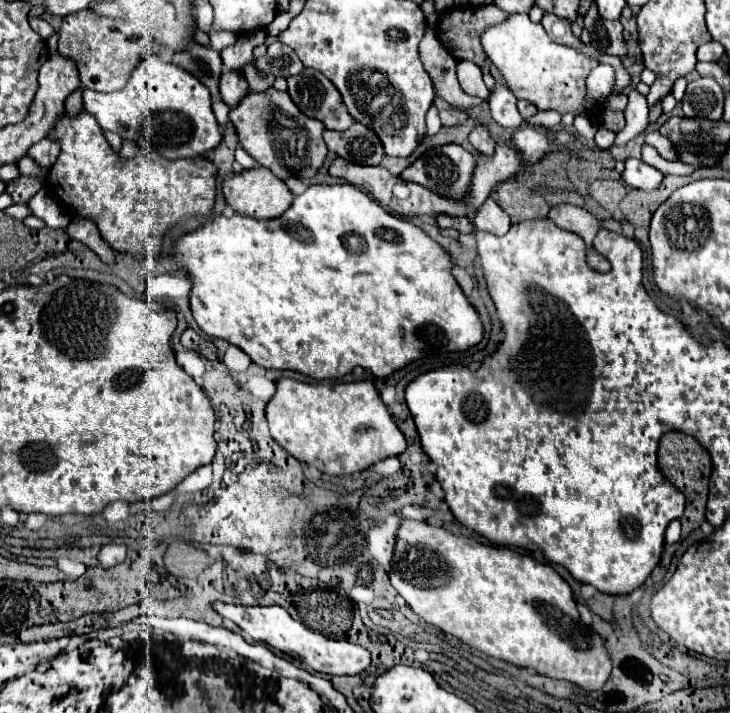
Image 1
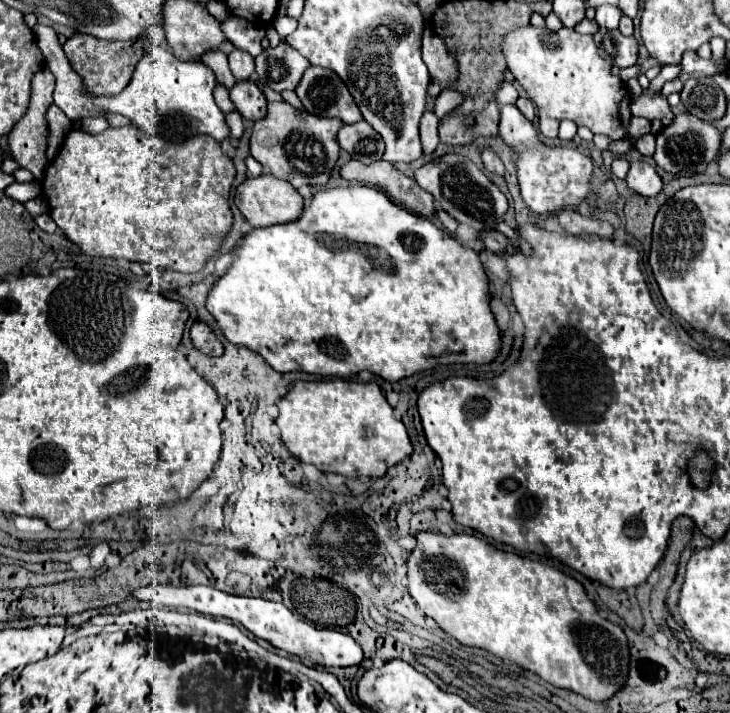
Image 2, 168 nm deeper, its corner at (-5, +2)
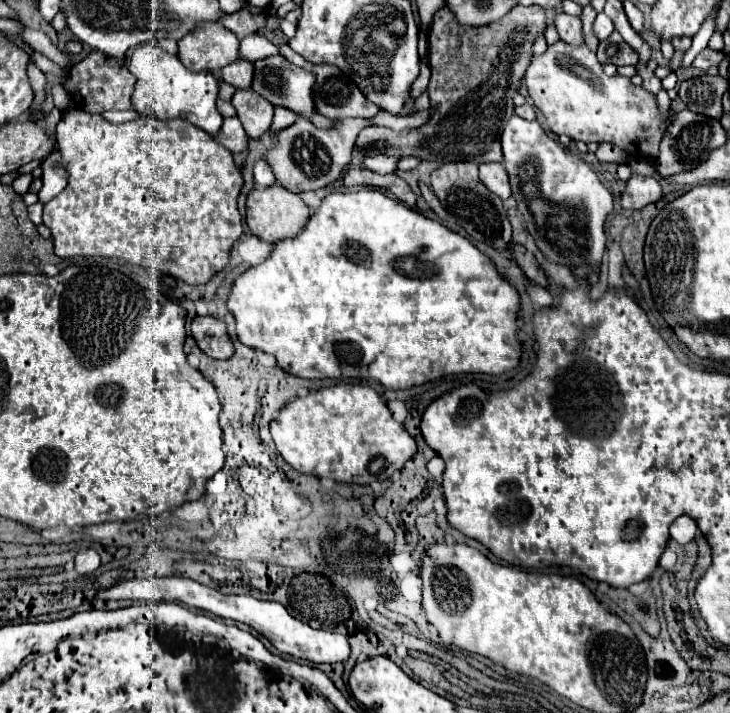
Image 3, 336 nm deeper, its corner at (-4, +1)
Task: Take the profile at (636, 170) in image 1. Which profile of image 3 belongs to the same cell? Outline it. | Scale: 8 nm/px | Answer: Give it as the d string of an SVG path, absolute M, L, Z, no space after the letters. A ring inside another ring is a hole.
M632 175L626 181L626 189L622 193L622 207L624 209L642 209L662 197L662 187L654 177L646 175Z

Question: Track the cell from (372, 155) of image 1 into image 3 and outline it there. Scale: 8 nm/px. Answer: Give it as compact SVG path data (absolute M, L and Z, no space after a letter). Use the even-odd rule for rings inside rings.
M538 5L514 7L502 19L482 27L462 25L448 7L438 9L428 33L428 63L432 69L428 85L432 99L430 121L422 129L400 133L386 127L366 127L356 139L356 149L364 157L402 153L402 157L416 155L422 161L502 163L502 125L514 113L512 99L530 63L534 37L544 29L546 15Z

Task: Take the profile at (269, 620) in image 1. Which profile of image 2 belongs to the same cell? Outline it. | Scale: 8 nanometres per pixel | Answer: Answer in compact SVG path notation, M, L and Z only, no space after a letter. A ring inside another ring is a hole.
M149 584L133 592L135 598L153 602L157 606L169 606L169 608L189 608L201 614L209 616L219 616L219 618L229 618L239 624L243 624L249 632L253 632L257 638L263 638L271 642L275 648L285 650L289 654L295 654L301 658L303 664L307 666L357 666L363 660L363 650L361 646L343 632L337 630L327 630L327 628L315 628L303 620L297 620L293 612L271 600L263 598L249 598L249 596L233 596L227 592L221 592L211 586L163 586L163 584Z

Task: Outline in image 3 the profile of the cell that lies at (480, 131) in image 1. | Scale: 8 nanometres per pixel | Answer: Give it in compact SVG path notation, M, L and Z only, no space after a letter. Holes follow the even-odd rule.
M482 163L480 167L480 181L498 197L508 199L510 197L510 183L508 173L502 163Z

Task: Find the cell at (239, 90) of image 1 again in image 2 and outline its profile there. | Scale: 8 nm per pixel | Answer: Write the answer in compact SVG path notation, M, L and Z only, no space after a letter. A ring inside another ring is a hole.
M243 80L237 82L231 90L231 100L235 104L235 108L239 110L239 114L249 120L261 120L263 116L267 116L267 98L263 96L261 88L253 82L253 80Z

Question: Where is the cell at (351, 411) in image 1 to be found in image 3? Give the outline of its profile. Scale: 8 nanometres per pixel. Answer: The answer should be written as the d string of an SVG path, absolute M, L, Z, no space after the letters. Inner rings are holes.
M340 383L334 387L312 391L306 397L290 401L270 423L270 433L284 461L290 463L296 471L316 477L330 477L348 485L368 485L372 481L384 481L394 471L400 471L404 463L416 453L416 441L410 437L402 423L396 423L392 419L392 413L388 405L380 399L380 395L372 387L352 383Z

